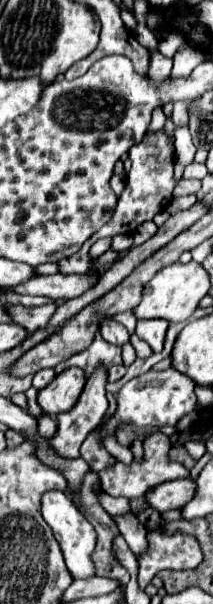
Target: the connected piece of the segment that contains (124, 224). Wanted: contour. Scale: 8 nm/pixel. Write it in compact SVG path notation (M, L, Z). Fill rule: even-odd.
M164 130L148 132L142 138L142 142L138 142L136 146L130 148L132 170L126 176L126 188L124 188L124 192L118 198L118 206L116 206L116 212L114 212L112 220L104 228L100 228L96 234L92 234L84 242L84 246L78 250L76 256L66 258L66 260L60 262L60 272L62 274L88 272L92 268L92 263L90 262L95 260L88 256L88 250L98 238L116 236L116 234L132 234L132 232L136 232L136 228L140 224L144 224L146 220L152 220L158 212L162 212L168 206L168 202L172 202L172 190L176 186L176 180L174 180L174 154L176 154L174 152L174 140Z

